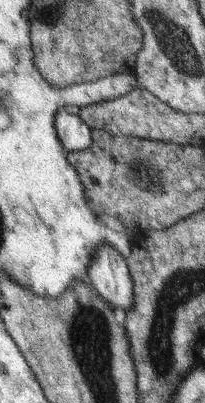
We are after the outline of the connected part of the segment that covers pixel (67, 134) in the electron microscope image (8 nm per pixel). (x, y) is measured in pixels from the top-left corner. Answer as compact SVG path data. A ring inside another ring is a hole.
M65 107L57 116L57 131L68 151L83 151L94 144L93 128L80 114L72 114Z

